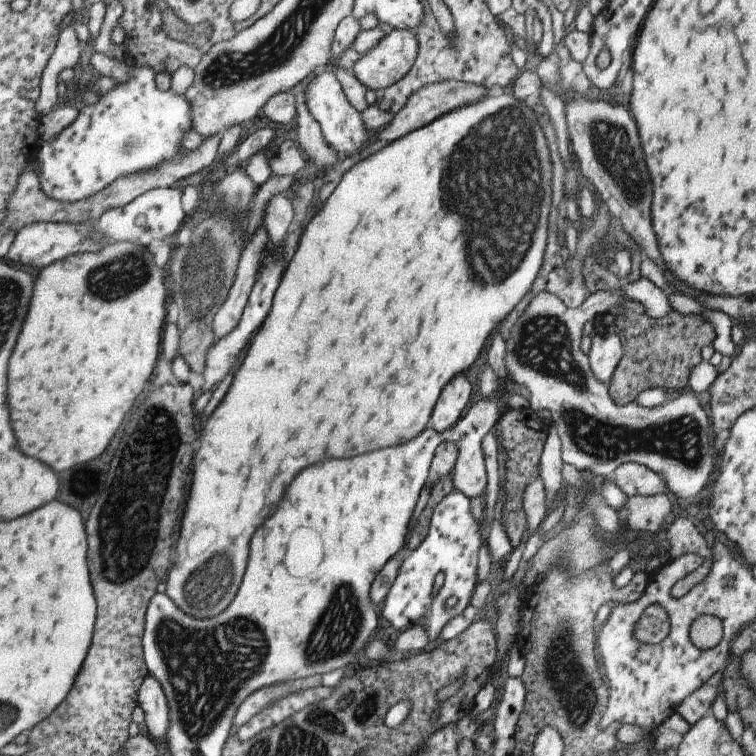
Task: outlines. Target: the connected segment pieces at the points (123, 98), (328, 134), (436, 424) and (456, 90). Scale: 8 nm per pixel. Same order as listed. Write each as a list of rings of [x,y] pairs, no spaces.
[[[137,64],[133,67],[130,66],[130,80],[126,80],[124,84],[117,84],[114,90],[110,90],[107,94],[102,95],[102,98],[99,98],[96,103],[93,105],[85,105],[81,109],[78,118],[68,125],[68,128],[65,128],[55,136],[51,141],[43,142],[43,145],[40,147],[40,152],[36,157],[36,161],[40,162],[40,188],[46,196],[50,196],[52,200],[58,200],[58,202],[76,202],[77,200],[84,200],[84,198],[90,198],[92,194],[104,190],[106,186],[112,184],[116,178],[120,176],[126,176],[126,174],[138,174],[138,172],[146,172],[146,170],[152,170],[152,168],[158,168],[158,164],[164,164],[168,160],[174,160],[178,156],[178,152],[183,150],[184,144],[182,142],[182,136],[186,132],[192,130],[192,112],[190,112],[190,104],[186,100],[184,94],[176,94],[174,90],[158,90],[156,88],[156,74],[152,68],[148,66],[138,66]]]
[[[330,68],[318,69],[314,78],[308,82],[304,96],[306,96],[306,106],[308,106],[310,114],[320,124],[323,137],[334,151],[352,156],[354,152],[358,152],[370,144],[374,131],[365,128],[361,113],[346,100],[337,75]]]
[[[466,375],[454,376],[454,380],[446,384],[446,390],[442,390],[438,404],[432,410],[430,426],[444,433],[454,424],[463,423],[460,416],[470,400],[472,400],[472,384],[467,380]]]
[[[447,80],[430,84],[430,86],[424,86],[424,88],[420,88],[418,92],[414,92],[414,94],[408,98],[406,106],[395,114],[394,118],[392,118],[392,122],[384,126],[384,130],[380,130],[377,139],[391,143],[393,140],[402,138],[402,136],[406,136],[406,134],[417,128],[430,124],[433,120],[452,112],[452,110],[458,110],[458,108],[462,108],[462,106],[468,106],[468,104],[478,102],[478,100],[484,98],[484,96],[488,96],[488,88],[484,88],[484,86],[480,86],[480,84]]]

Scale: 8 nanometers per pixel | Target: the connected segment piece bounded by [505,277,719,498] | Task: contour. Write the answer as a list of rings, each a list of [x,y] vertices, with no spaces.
[[[640,278],[638,282],[621,281],[620,288],[595,292],[578,308],[566,306],[558,296],[550,292],[540,292],[536,298],[532,295],[524,314],[516,320],[506,345],[506,368],[512,386],[524,386],[531,394],[531,408],[534,411],[549,410],[551,420],[558,428],[561,440],[561,457],[564,463],[572,464],[580,473],[596,478],[612,478],[614,470],[626,462],[640,463],[657,472],[665,481],[669,491],[680,498],[696,498],[708,486],[710,474],[719,452],[713,445],[713,430],[710,416],[700,405],[700,400],[687,389],[681,391],[678,398],[654,408],[638,406],[632,401],[624,407],[618,406],[610,396],[609,386],[598,382],[590,370],[588,355],[580,349],[582,327],[587,320],[593,320],[596,314],[607,312],[616,306],[624,306],[626,301],[638,301],[647,315],[652,318],[664,318],[672,312],[668,293],[660,290],[651,280]]]

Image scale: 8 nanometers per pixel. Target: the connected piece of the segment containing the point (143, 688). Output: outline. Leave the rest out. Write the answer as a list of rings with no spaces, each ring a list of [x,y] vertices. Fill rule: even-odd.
[[[149,673],[138,688],[138,698],[140,708],[144,710],[148,736],[153,738],[164,754],[167,750],[166,732],[170,728],[170,708],[162,685]]]

